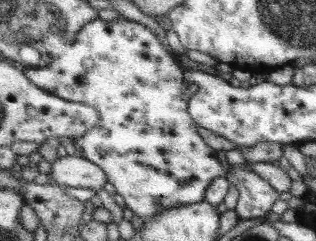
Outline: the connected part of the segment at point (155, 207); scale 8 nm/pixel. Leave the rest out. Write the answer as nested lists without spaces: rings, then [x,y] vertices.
[[[98,17],[78,32],[76,40],[69,48],[66,55],[54,59],[52,64],[46,66],[46,68],[28,66],[24,72],[25,75],[28,76],[30,83],[34,83],[38,87],[42,86],[41,90],[52,90],[52,94],[58,94],[63,99],[68,99],[70,102],[80,102],[88,106],[96,107],[100,113],[100,122],[81,137],[73,139],[76,148],[75,154],[89,159],[90,162],[97,163],[97,165],[105,171],[105,174],[108,175],[108,181],[110,184],[114,185],[116,192],[124,198],[125,206],[136,216],[144,220],[144,222],[150,220],[150,218],[154,218],[161,210],[172,209],[178,205],[189,205],[204,200],[205,194],[213,180],[218,177],[226,177],[231,171],[232,165],[228,168],[222,166],[222,162],[216,158],[216,150],[208,148],[206,142],[196,134],[196,122],[193,121],[193,117],[189,113],[189,108],[186,108],[186,102],[190,100],[190,92],[184,88],[182,68],[178,66],[176,58],[162,46],[160,38],[158,38],[152,30],[146,28],[144,24],[140,24],[140,22],[130,22],[130,20],[126,20],[124,17],[105,22]]]

